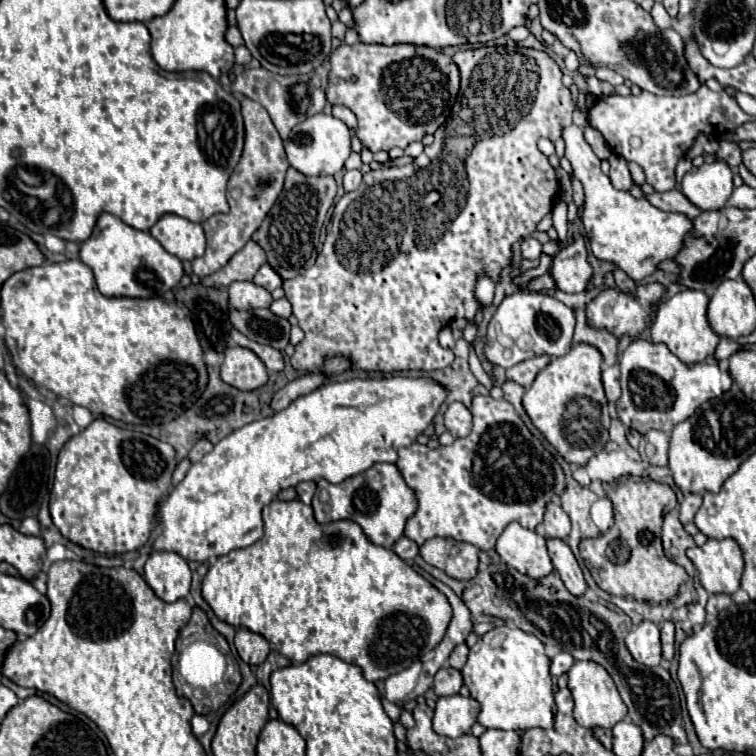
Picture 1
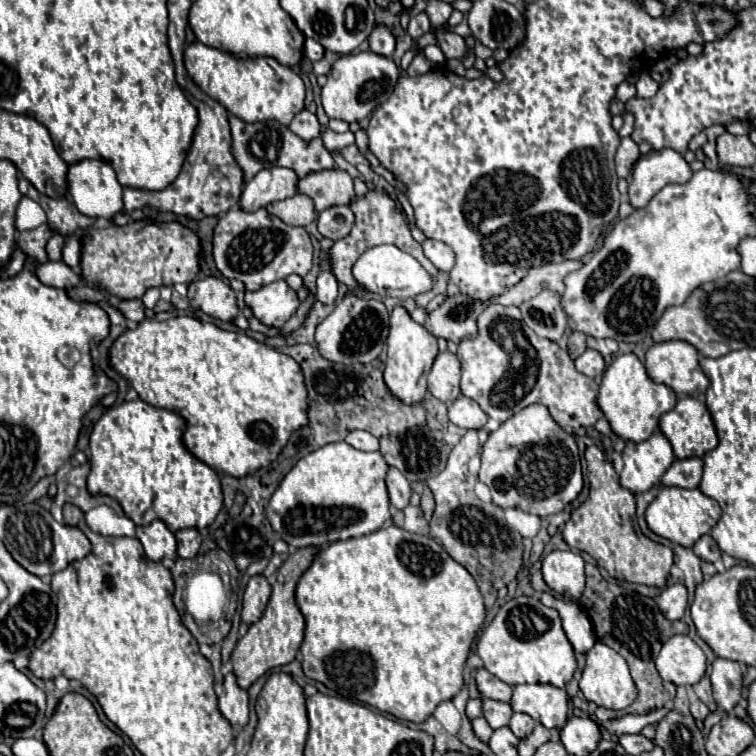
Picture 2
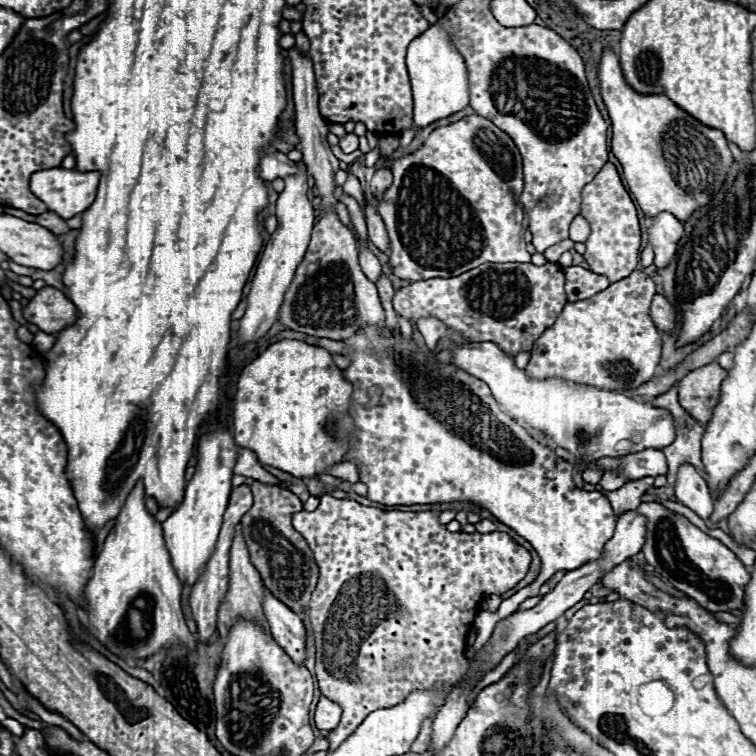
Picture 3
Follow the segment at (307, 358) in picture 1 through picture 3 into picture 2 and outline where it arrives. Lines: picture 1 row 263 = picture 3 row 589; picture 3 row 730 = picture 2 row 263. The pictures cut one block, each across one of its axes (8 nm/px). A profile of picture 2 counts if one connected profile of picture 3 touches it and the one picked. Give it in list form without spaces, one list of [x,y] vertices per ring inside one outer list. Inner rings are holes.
[[[368,192],[364,198],[356,198],[350,208],[352,208],[354,214],[356,214],[356,222],[354,222],[354,226],[352,226],[352,232],[350,232],[346,238],[334,242],[332,248],[330,248],[332,272],[334,272],[334,276],[336,276],[340,282],[344,282],[344,284],[346,284],[348,288],[352,288],[352,290],[360,288],[360,286],[352,280],[352,264],[360,258],[360,254],[362,254],[364,250],[368,250],[368,248],[372,248],[372,246],[376,246],[376,244],[396,244],[400,250],[412,254],[412,256],[424,266],[424,270],[426,270],[430,276],[436,276],[436,274],[438,274],[436,266],[424,256],[422,246],[412,238],[410,228],[406,226],[404,218],[402,218],[402,212],[396,210],[396,202],[394,202],[388,194],[384,194],[384,192]]]

